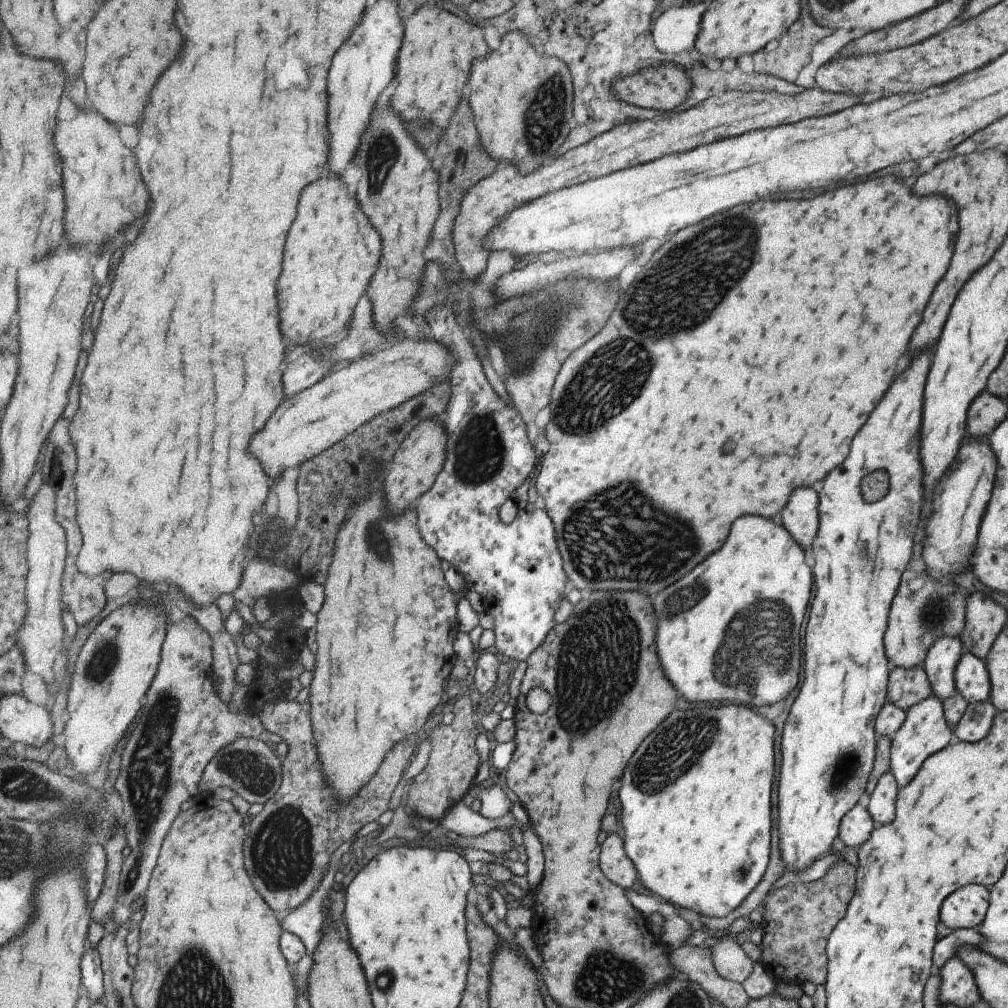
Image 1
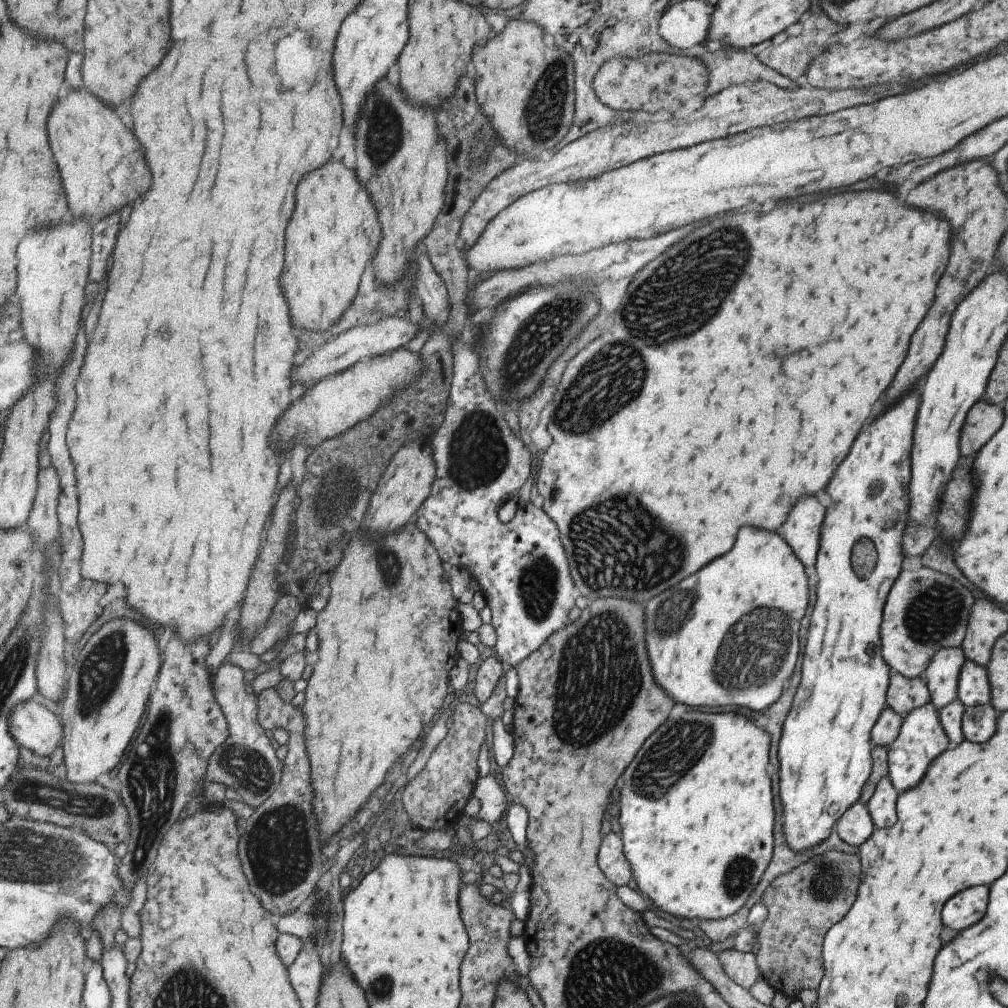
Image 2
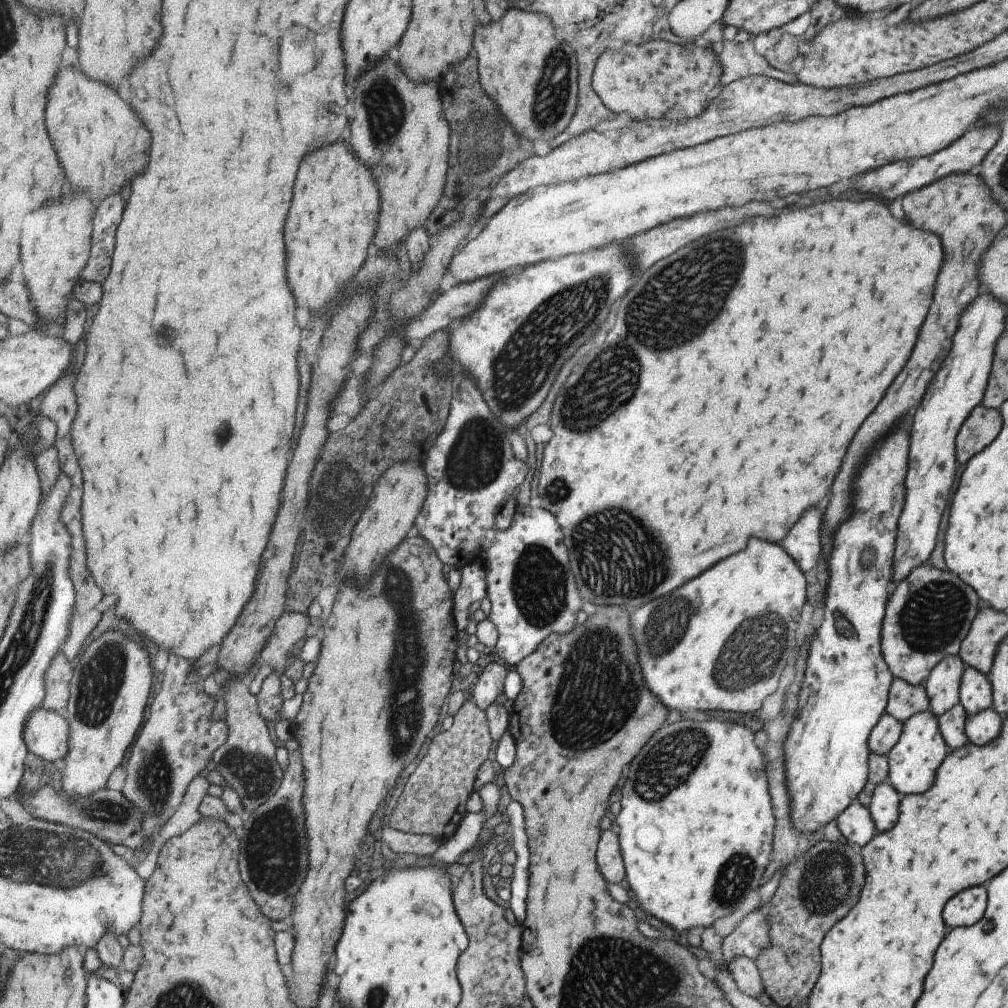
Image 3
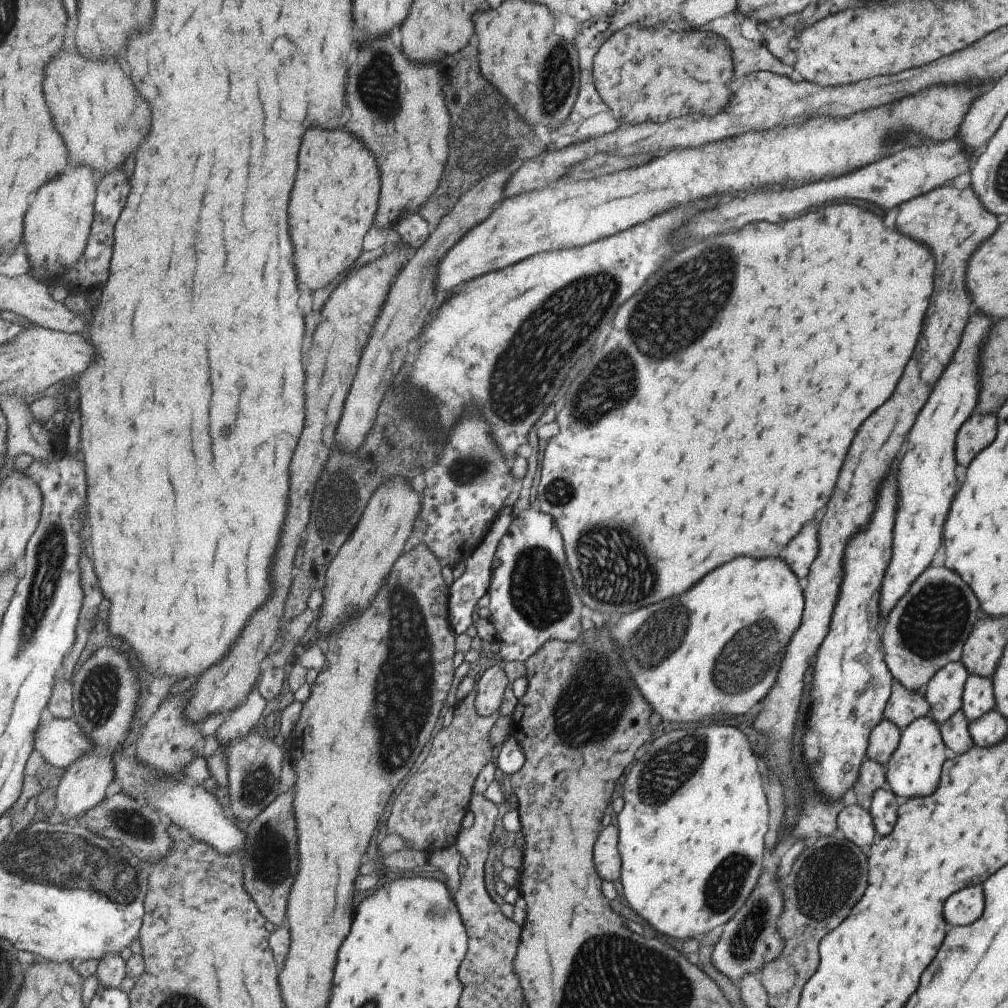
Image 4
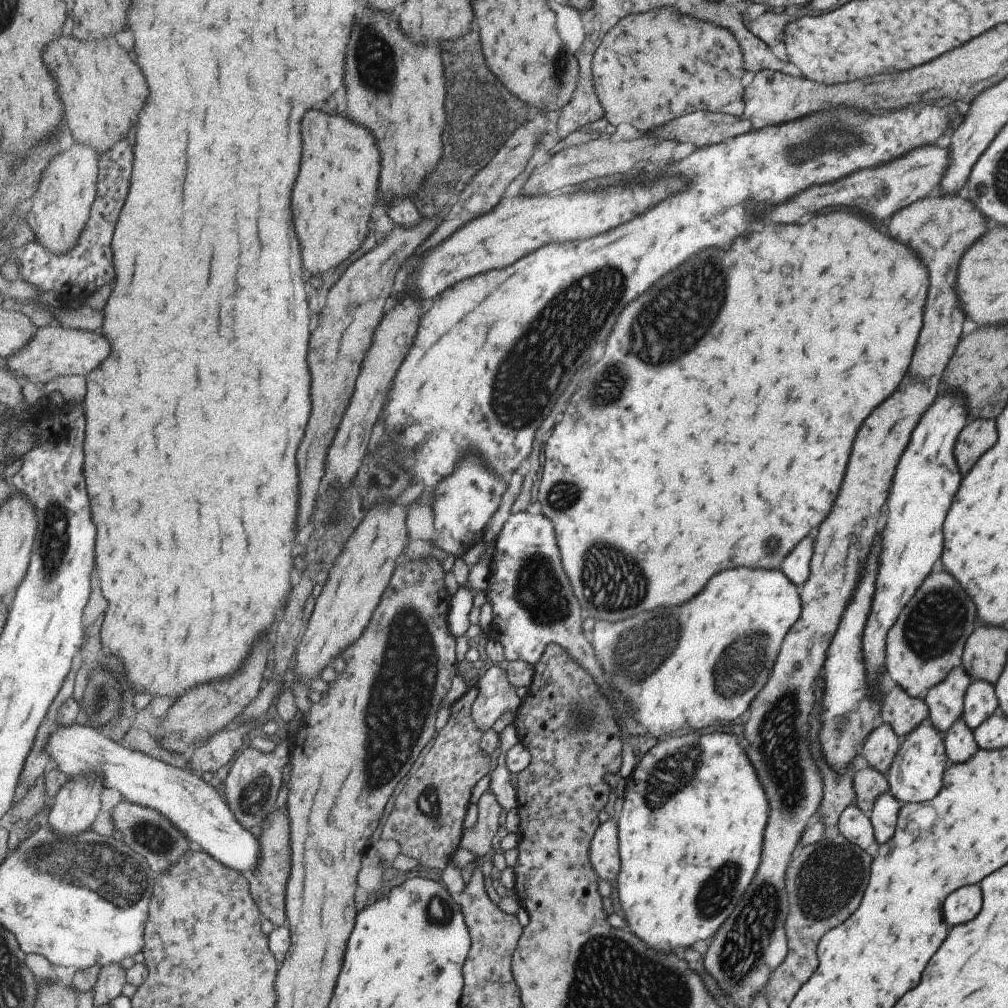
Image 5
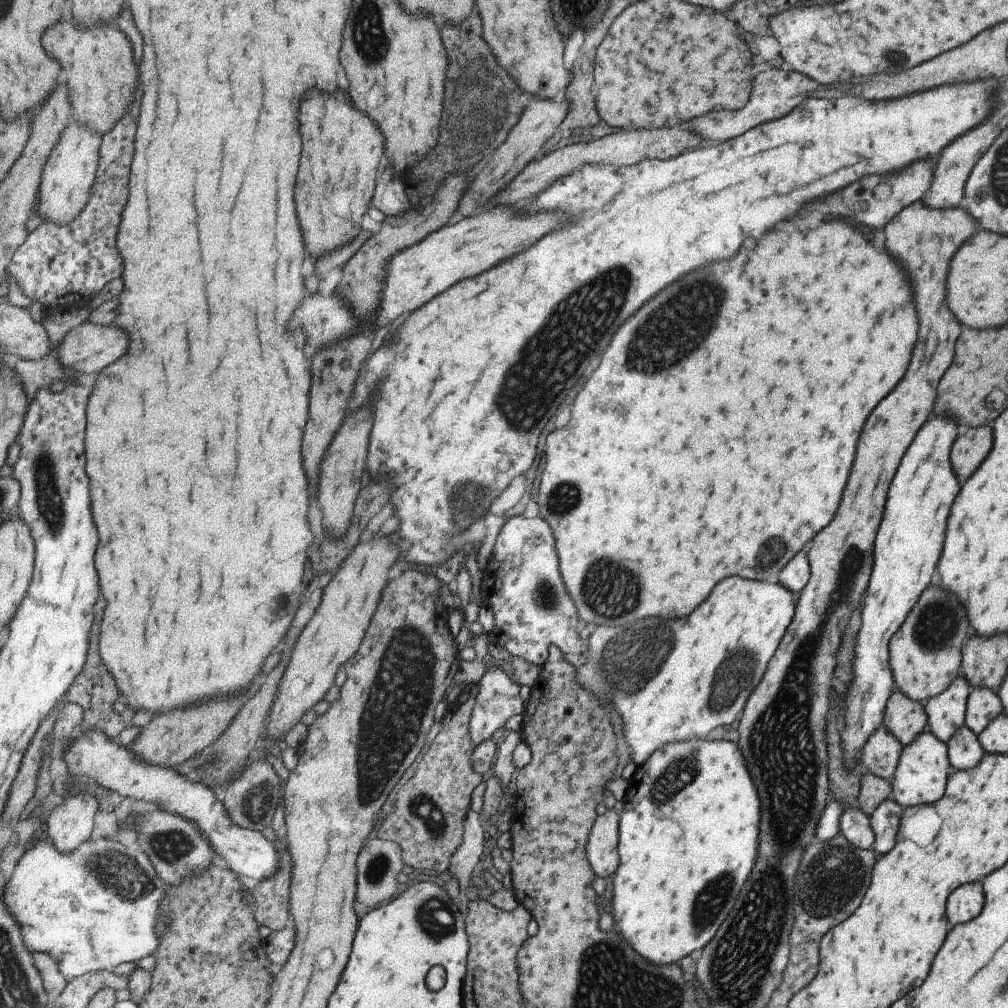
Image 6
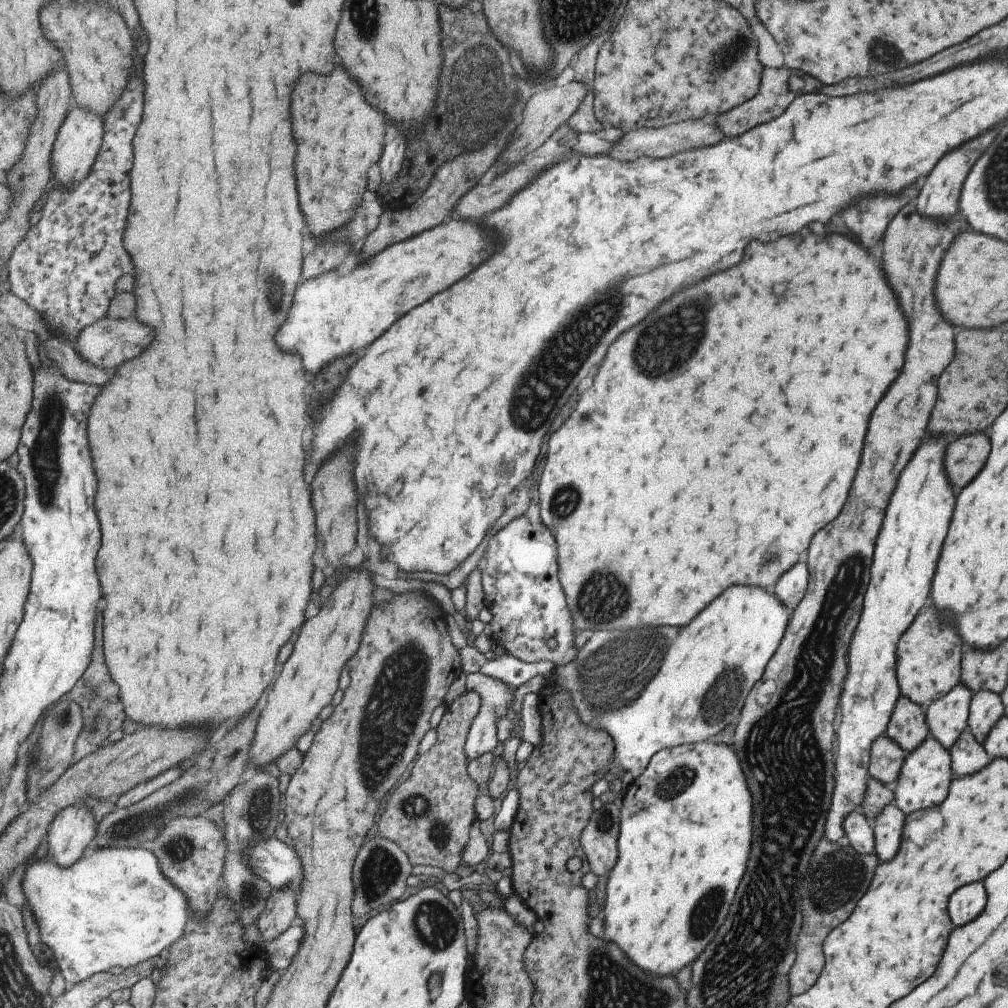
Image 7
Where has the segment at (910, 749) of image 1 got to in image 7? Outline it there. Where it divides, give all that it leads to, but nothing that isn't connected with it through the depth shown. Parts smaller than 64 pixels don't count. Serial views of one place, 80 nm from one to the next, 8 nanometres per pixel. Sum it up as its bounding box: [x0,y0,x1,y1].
[891,736,952,814]

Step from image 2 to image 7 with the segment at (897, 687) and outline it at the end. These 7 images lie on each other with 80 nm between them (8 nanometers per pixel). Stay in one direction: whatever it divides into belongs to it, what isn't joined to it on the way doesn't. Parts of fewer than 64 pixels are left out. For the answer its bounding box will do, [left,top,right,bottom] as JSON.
[885,695,929,753]

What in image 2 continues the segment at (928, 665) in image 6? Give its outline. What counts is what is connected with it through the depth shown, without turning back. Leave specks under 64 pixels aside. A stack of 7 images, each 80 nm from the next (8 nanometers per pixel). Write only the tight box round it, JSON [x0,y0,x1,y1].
[880,567,973,679]

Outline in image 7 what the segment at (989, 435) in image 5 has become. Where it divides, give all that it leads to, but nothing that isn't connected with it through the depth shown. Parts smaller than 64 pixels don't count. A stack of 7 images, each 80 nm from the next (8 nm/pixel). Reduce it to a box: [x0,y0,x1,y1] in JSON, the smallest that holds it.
[944,432,989,486]

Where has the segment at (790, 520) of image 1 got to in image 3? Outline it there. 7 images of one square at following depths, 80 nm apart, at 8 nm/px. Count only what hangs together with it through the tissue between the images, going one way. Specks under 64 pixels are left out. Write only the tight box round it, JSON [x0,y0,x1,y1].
[781,508,821,573]

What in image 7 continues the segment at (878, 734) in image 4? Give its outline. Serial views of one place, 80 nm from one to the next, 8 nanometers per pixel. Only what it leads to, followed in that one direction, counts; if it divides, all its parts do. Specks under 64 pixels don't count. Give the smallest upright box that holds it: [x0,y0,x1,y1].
[867,734,906,786]

